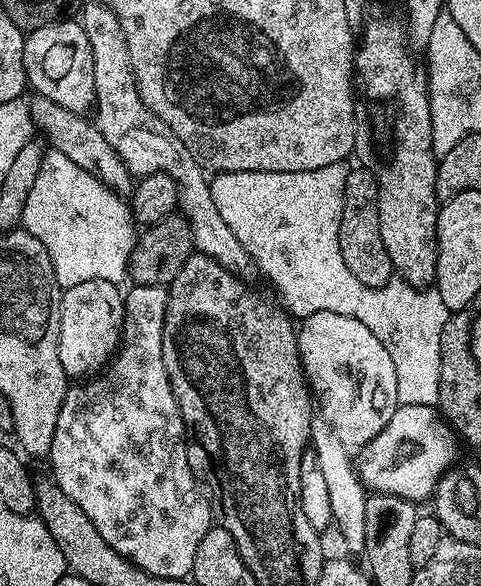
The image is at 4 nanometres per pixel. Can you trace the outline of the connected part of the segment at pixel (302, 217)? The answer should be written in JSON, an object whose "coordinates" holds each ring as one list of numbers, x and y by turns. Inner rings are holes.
{"coordinates":[[340,161,339,163,331,163,327,167,319,167,315,171,235,171,234,173,217,173,209,183,211,199,215,199,215,207,219,211,219,215,223,215,223,223,227,223,227,227,231,227,231,235,235,235,235,239,239,239,239,243,243,243,243,247,253,258,254,266,258,270,261,268,269,276,270,283,277,288,277,293,281,296,282,302,280,301,280,304,294,318,304,319,315,315,319,311,335,311,335,315,347,315,359,319,359,323,363,323,363,327,367,327,367,331,371,331,371,335,375,335,375,339,379,339,379,343,383,343,383,347,387,347,387,355,391,355,391,363,395,363,398,405,436,406,439,399,439,367,441,366,439,335,443,335,443,327,449,322,451,311,447,307,447,303,443,303,443,299,439,299,436,288,418,287,408,285,406,281,400,279,391,279,383,287,372,289,363,283,359,283,359,279,355,279,355,275,351,275,347,263,343,263,343,251,339,251,339,223,343,215,343,187,347,183,349,170,350,166,345,161]]}

